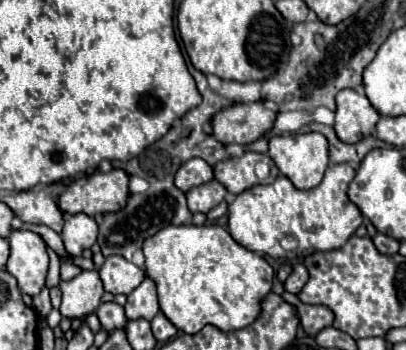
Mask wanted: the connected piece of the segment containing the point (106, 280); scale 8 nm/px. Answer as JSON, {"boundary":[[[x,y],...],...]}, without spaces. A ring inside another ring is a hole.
{"boundary":[[[109,256],[99,268],[99,276],[105,292],[127,296],[141,284],[145,272],[139,266],[125,260],[123,256]]]}

